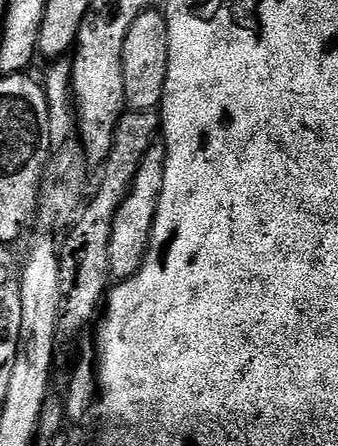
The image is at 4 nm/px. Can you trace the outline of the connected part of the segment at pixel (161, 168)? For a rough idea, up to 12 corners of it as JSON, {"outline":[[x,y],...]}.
{"outline":[[151,146],[113,220],[112,279],[143,266],[165,184]]}

